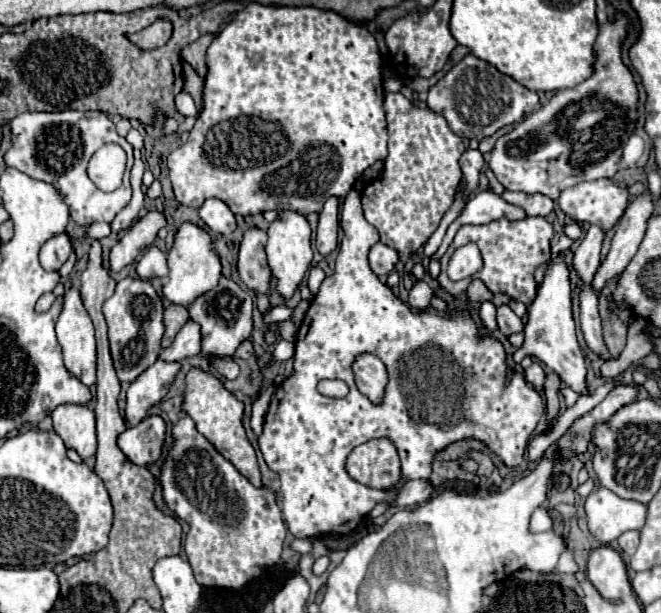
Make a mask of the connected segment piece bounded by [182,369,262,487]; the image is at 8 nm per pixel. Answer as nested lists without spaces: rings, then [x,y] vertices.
[[[202,369],[188,371],[182,411],[194,419],[196,429],[216,447],[216,451],[224,459],[228,459],[254,487],[262,487],[260,471],[258,471],[258,463],[256,463],[256,453],[254,453],[254,447],[248,443],[244,427],[242,427],[244,405],[212,373],[206,373]]]

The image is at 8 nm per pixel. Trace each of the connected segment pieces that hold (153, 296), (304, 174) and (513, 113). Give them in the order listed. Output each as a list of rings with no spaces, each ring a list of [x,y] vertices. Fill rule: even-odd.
[[[126,277],[118,281],[114,295],[104,303],[104,317],[108,323],[110,353],[114,369],[120,381],[132,383],[142,371],[146,371],[160,355],[160,339],[164,335],[162,327],[162,299],[150,285],[150,281]]]
[[[250,3],[244,11],[236,13],[234,19],[226,25],[226,29],[212,41],[206,53],[208,75],[204,79],[204,107],[190,131],[188,141],[168,155],[170,181],[174,187],[174,195],[182,205],[200,207],[208,197],[216,197],[224,201],[234,215],[258,215],[270,209],[276,211],[296,211],[302,215],[320,213],[324,201],[328,197],[342,199],[354,185],[354,181],[378,159],[386,157],[386,117],[382,109],[384,87],[382,87],[382,59],[374,37],[366,27],[348,23],[344,17],[322,11],[314,7],[264,7],[258,3]]]
[[[466,55],[458,65],[454,65],[444,75],[444,79],[440,79],[436,85],[430,87],[430,91],[428,91],[428,107],[434,113],[440,113],[448,121],[448,127],[456,135],[460,135],[464,139],[478,139],[478,141],[482,141],[482,139],[494,135],[498,129],[502,129],[506,125],[512,125],[512,123],[518,123],[520,119],[530,115],[538,107],[538,93],[534,93],[534,91],[526,89],[524,85],[516,83],[512,77],[500,73],[494,65],[478,59],[476,55]]]

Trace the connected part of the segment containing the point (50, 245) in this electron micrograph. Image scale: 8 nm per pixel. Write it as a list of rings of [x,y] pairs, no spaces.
[[[66,233],[56,235],[54,239],[48,239],[42,249],[40,249],[40,263],[46,271],[58,271],[66,259],[72,253],[72,245],[70,245],[70,237]]]

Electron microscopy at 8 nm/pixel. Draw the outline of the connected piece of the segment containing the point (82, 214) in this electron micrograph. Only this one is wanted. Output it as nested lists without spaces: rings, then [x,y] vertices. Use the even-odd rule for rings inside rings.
[[[56,111],[56,113],[20,113],[10,119],[12,147],[4,153],[6,167],[18,169],[32,179],[42,179],[54,185],[68,205],[70,217],[80,225],[90,225],[94,221],[112,223],[114,217],[128,205],[132,197],[130,169],[134,163],[132,145],[116,133],[112,119],[102,111]],[[104,143],[118,143],[128,153],[128,167],[124,173],[124,185],[116,193],[102,193],[87,175],[87,165],[92,155]]]

